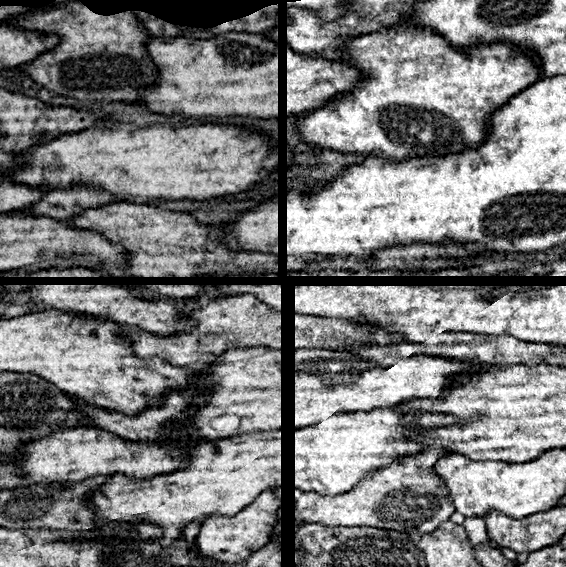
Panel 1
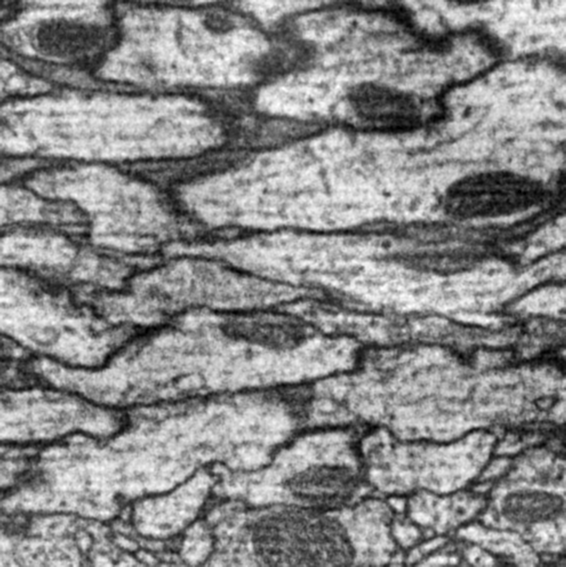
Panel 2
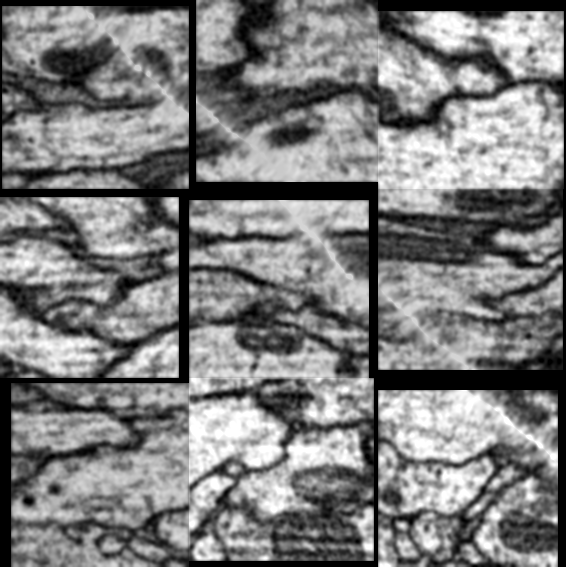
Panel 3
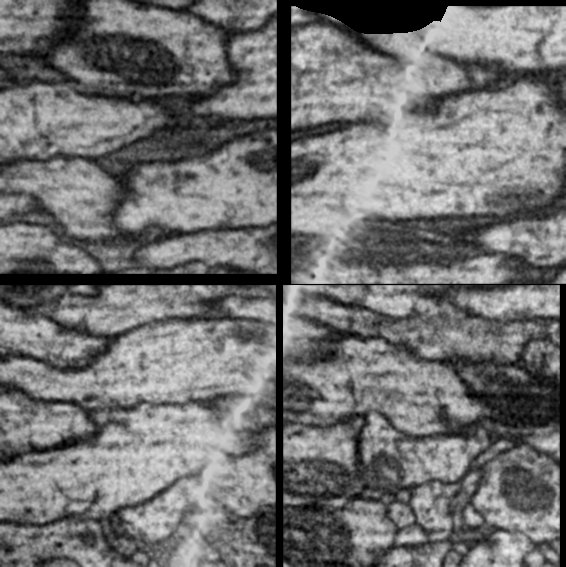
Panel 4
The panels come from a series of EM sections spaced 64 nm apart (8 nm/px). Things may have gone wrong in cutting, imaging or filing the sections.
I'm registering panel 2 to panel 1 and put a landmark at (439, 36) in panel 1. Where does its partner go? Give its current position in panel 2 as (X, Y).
(410, 12)

